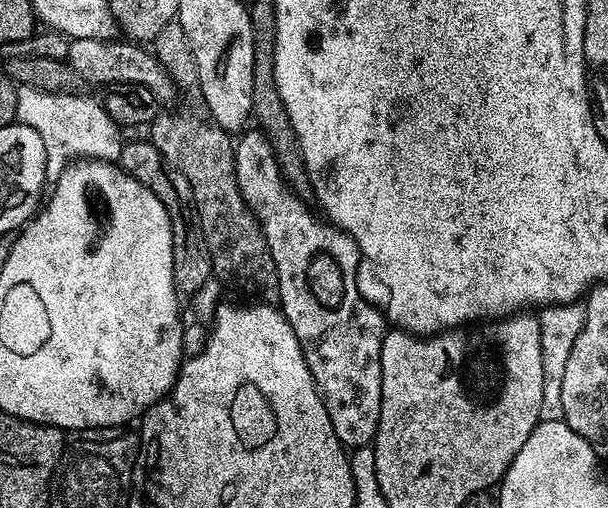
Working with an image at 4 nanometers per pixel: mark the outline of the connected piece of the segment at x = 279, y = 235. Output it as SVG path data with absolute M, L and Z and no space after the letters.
M247 131L234 143L236 180L246 205L260 223L270 255L274 257L278 306L286 321L290 321L290 329L294 329L298 337L298 345L302 345L306 365L330 413L336 436L345 448L367 447L375 440L382 413L380 358L386 317L368 302L362 287L352 281L345 282L344 299L337 307L321 305L308 284L310 261L317 253L326 253L334 257L340 267L351 269L361 266L360 247L350 233L327 218L319 214L316 216L308 208L309 204L291 190L263 131Z

